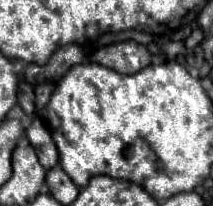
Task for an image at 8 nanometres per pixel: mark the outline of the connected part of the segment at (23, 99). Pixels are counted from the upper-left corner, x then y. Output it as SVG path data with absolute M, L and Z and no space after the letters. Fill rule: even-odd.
M22 81L18 87L18 105L24 109L26 115L34 115L34 89L26 81Z

